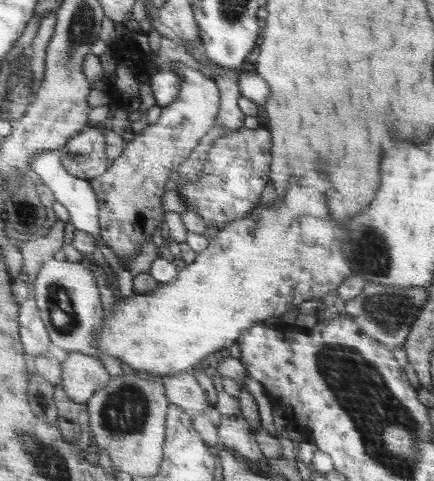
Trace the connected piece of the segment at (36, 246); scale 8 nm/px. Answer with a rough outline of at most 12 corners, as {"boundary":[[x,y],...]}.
{"boundary":[[65,223],[19,244],[22,270],[33,284],[42,265],[66,246]]}

